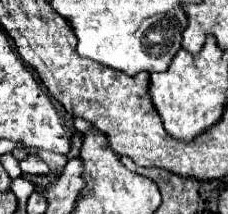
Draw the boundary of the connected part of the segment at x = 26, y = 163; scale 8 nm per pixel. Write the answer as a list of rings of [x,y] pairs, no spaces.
[[[27,154],[27,158],[23,158],[19,164],[21,164],[23,174],[29,174],[29,176],[45,176],[45,174],[49,174],[47,164],[37,154]]]

